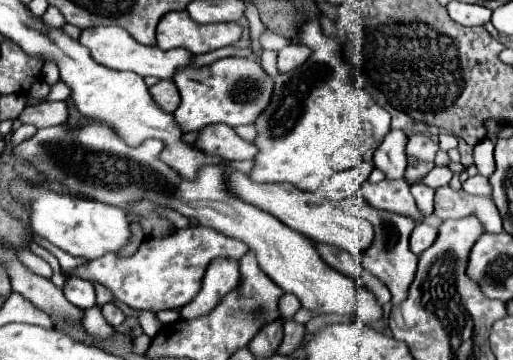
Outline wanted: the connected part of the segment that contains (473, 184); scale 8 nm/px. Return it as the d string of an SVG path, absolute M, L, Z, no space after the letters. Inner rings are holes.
M482 175L470 177L466 183L462 183L462 189L466 189L472 195L490 195L490 183Z

